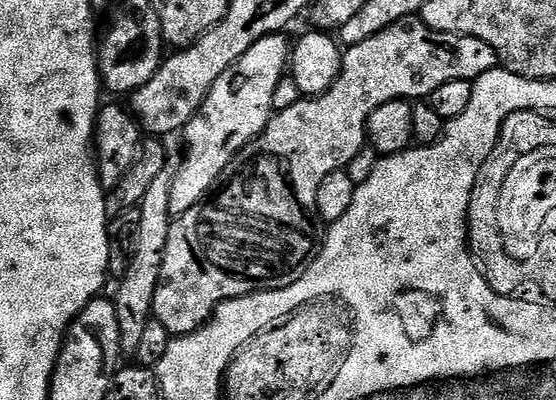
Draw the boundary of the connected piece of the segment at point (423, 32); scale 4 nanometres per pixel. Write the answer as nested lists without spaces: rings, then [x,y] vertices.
[[[404,18],[373,34],[373,38],[350,45],[344,51],[337,82],[333,82],[328,92],[301,98],[287,110],[275,112],[263,133],[229,162],[206,198],[197,202],[193,210],[172,219],[165,258],[161,262],[161,278],[151,307],[153,318],[173,338],[187,336],[199,329],[215,313],[215,307],[226,300],[248,296],[250,292],[293,286],[323,248],[325,225],[317,214],[317,190],[329,174],[346,170],[367,144],[369,114],[377,106],[385,106],[385,102],[419,102],[430,98],[433,90],[445,86],[445,82],[477,82],[481,74],[498,67],[499,56],[489,42],[433,30],[421,18]]]

